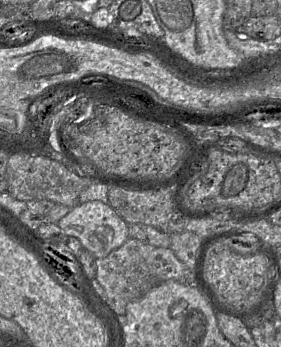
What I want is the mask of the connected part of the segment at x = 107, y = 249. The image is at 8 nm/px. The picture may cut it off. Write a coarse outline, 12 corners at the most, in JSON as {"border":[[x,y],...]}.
{"border":[[99,200],[57,224],[96,259],[129,238],[128,223]]}

